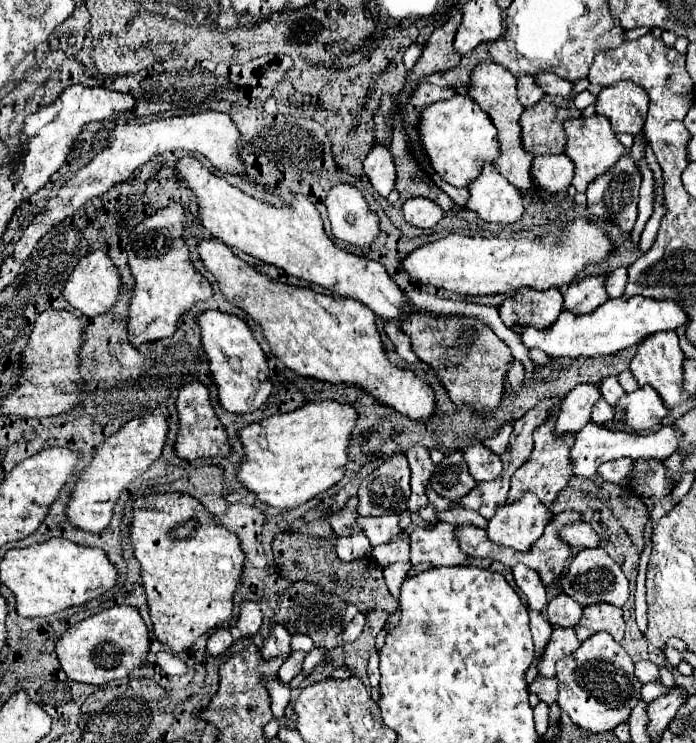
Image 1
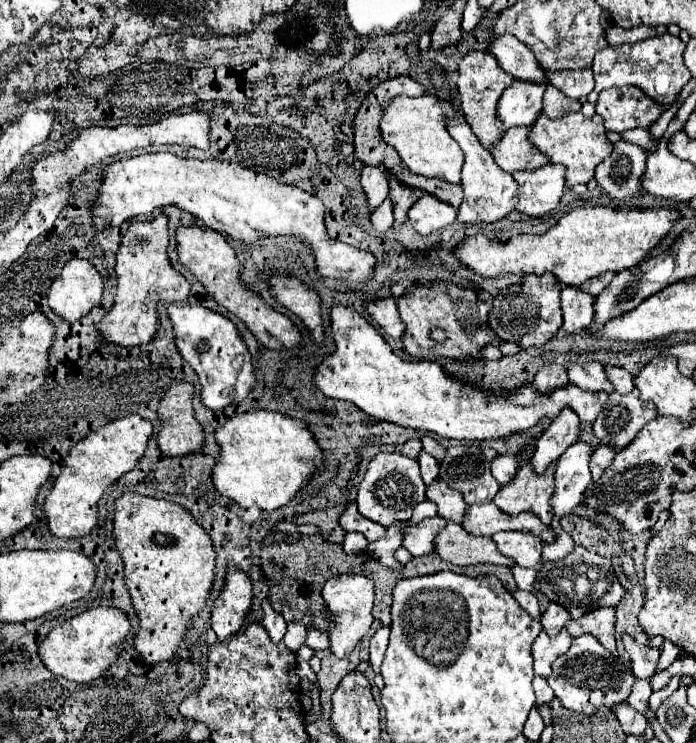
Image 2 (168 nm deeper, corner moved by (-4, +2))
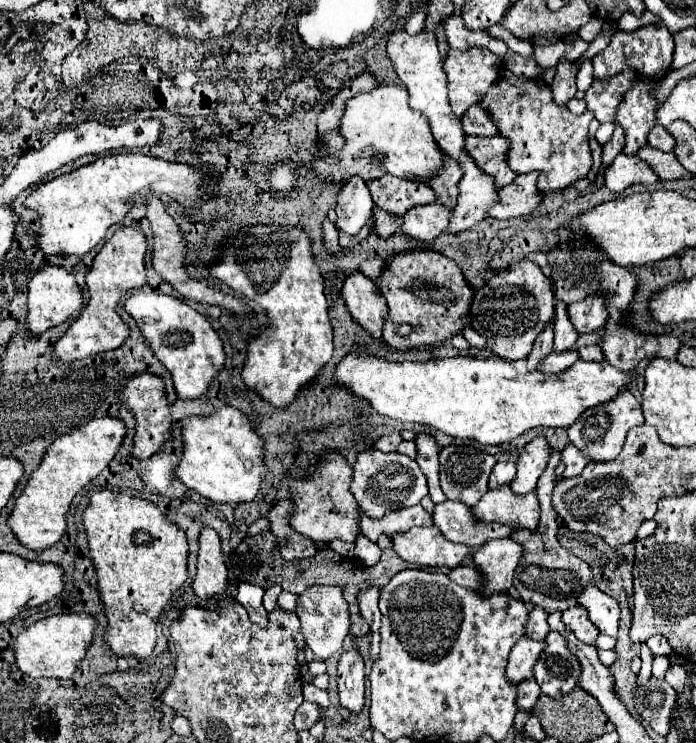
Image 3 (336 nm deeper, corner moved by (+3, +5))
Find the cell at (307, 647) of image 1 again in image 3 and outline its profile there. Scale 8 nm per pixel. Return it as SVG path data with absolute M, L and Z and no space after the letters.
M272 585L266 589L266 593L264 593L264 609L266 611L272 611L276 607L276 597L280 595L280 591L282 591L280 585Z

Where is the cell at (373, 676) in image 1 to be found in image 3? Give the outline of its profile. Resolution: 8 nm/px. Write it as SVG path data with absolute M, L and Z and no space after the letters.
M368 585L366 589L362 589L358 593L358 607L362 617L366 617L370 629L376 633L380 627L380 611L378 611L378 593L380 587L378 585Z

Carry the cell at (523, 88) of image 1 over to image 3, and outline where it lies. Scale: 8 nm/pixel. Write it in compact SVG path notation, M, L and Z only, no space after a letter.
M480 105L470 107L464 113L464 119L460 119L460 121L462 121L462 127L464 127L466 135L482 135L482 137L498 135L496 125L490 121L490 115Z

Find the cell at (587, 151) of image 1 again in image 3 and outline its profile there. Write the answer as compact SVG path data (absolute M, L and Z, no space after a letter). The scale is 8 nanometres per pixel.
M500 67L500 79L492 83L480 105L488 109L490 119L498 127L498 135L508 139L508 167L518 175L538 171L538 189L542 193L560 191L574 181L584 179L592 167L592 151L588 145L588 125L594 119L590 111L572 115L568 107L560 107L552 99L548 85L538 85L532 79L518 77Z

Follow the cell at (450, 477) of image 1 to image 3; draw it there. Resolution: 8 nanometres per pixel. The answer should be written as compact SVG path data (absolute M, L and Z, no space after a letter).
M446 445L440 451L440 485L450 501L476 505L488 491L488 477L496 459L466 445Z

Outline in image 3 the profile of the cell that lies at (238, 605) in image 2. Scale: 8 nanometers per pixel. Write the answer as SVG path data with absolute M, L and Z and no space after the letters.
M204 527L198 537L200 549L196 559L196 577L192 589L200 599L220 595L228 585L228 569L220 551L220 537L214 529Z

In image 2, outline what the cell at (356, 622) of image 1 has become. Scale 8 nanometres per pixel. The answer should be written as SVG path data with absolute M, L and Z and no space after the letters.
M341 574L335 576L331 580L325 582L325 590L323 590L323 598L327 604L327 610L331 614L331 620L335 622L329 628L329 638L331 638L331 652L337 658L347 656L357 642L367 634L369 626L373 623L373 601L374 601L374 583L367 576L359 576L359 574Z

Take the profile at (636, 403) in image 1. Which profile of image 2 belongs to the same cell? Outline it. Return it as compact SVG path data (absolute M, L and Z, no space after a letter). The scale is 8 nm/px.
M637 388L629 394L611 392L607 404L593 422L593 432L603 444L611 444L621 450L653 418L657 418L655 406L651 406L651 402L643 402Z

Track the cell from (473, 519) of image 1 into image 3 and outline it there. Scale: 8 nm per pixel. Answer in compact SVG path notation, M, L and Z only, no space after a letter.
M418 433L416 439L416 461L422 469L422 473L428 479L428 487L430 487L430 499L434 503L446 501L446 495L440 489L440 462L439 453L440 449L436 439L428 433Z

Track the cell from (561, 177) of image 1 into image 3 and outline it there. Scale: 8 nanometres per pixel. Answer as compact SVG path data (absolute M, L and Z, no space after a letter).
M526 173L518 175L510 185L500 189L500 199L488 211L488 217L492 219L510 219L532 213L540 205L542 193L536 187L538 173Z

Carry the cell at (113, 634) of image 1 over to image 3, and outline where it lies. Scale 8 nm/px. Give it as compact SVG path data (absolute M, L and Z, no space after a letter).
M70 613L70 615L52 615L46 617L34 625L30 625L26 631L28 635L18 635L12 649L14 649L14 661L18 669L30 677L56 677L56 679L68 679L76 671L76 665L86 653L86 647L92 639L92 633L96 629L96 621L92 615L86 613Z

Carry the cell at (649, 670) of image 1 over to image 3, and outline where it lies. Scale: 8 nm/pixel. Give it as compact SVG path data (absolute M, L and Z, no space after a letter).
M590 585L590 587L584 587L576 603L588 609L588 619L600 629L600 633L616 637L620 607L614 597L602 593L596 585Z

